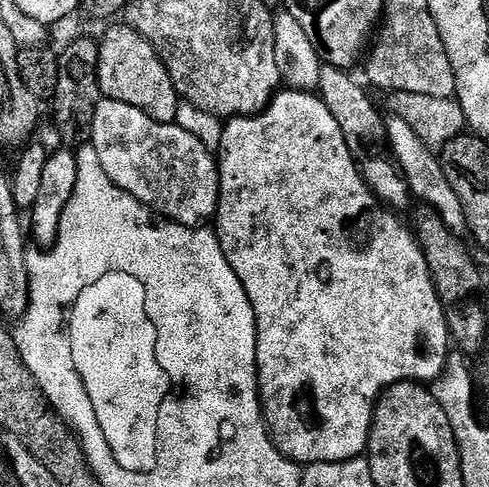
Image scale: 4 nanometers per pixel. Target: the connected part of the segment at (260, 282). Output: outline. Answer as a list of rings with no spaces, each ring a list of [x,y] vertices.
[[[281,90],[274,96],[268,108],[257,116],[239,116],[230,119],[224,125],[222,142],[219,147],[219,171],[221,174],[221,193],[217,203],[215,231],[219,242],[223,246],[223,254],[227,254],[227,262],[231,262],[231,270],[235,270],[235,274],[239,274],[239,282],[243,282],[243,286],[249,295],[251,306],[255,310],[255,318],[257,319],[257,387],[261,390],[261,407],[264,409],[263,415],[269,435],[273,437],[273,443],[277,445],[277,449],[282,454],[288,457],[289,460],[294,460],[303,466],[358,459],[368,449],[369,429],[373,427],[373,410],[377,406],[382,391],[390,388],[393,384],[400,384],[403,380],[412,380],[414,382],[432,382],[436,380],[438,374],[445,368],[445,359],[451,351],[451,337],[449,335],[449,327],[447,326],[447,318],[445,317],[445,308],[441,305],[441,300],[437,296],[437,291],[433,285],[433,276],[429,273],[429,267],[427,266],[427,258],[417,244],[416,235],[410,229],[408,232],[396,220],[398,217],[373,196],[373,192],[365,184],[358,161],[353,156],[351,150],[348,149],[347,142],[344,141],[343,132],[337,128],[335,115],[331,114],[331,110],[327,108],[320,95],[317,94]]]

